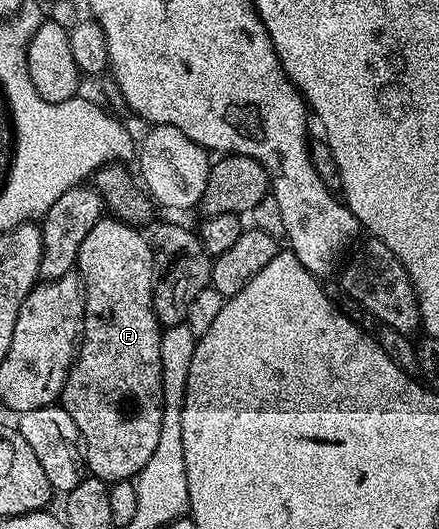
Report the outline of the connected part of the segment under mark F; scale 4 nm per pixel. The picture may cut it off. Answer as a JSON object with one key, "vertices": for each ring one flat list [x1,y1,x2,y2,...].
{"vertices":[[103,217,88,229,88,237,80,241,76,274,82,281,86,314,82,317,80,342,66,383,62,387,60,405,76,421,82,441,84,463,89,474,106,484,121,479,133,480,144,469,148,457,156,450,162,420,162,370,160,341,163,328,152,309,152,289,156,282,154,249,137,226,113,217]]}

